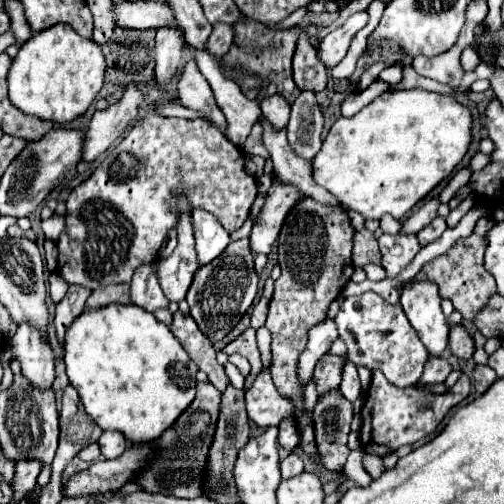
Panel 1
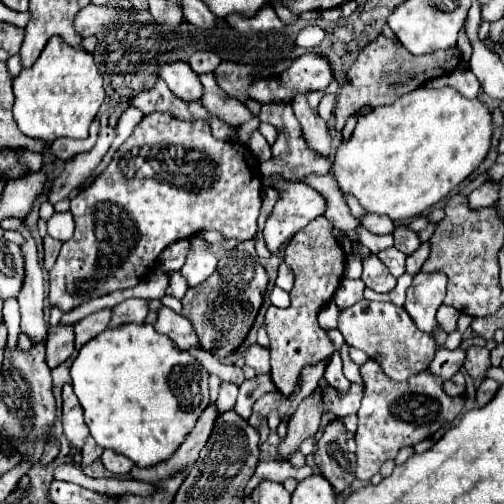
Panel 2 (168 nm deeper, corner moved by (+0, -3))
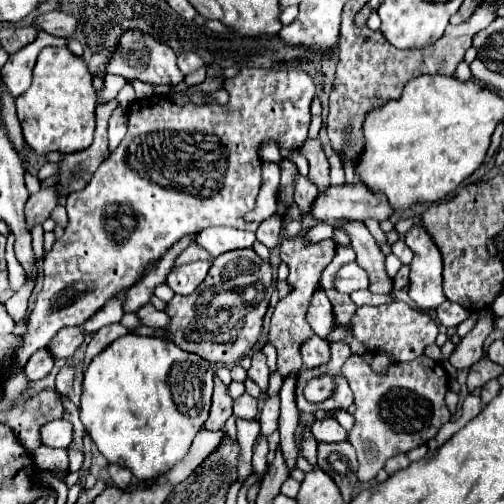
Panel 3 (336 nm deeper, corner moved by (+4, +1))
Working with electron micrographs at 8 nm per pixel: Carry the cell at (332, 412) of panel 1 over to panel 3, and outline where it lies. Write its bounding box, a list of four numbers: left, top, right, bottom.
[318,442,358,502]

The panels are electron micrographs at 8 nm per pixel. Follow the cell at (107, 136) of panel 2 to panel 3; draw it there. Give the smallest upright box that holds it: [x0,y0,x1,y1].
[24,186,56,230]

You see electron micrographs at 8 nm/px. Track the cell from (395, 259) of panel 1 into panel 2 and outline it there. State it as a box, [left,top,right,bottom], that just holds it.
[376,248,406,278]

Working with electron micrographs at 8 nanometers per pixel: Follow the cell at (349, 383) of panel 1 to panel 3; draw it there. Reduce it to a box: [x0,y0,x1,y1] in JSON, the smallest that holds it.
[300,334,330,368]

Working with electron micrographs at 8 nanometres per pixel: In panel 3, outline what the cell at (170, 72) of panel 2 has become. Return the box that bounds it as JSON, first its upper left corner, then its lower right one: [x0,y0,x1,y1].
[106,30,184,84]

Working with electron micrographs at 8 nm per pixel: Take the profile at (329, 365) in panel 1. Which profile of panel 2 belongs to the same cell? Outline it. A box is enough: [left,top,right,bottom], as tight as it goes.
[280,384,322,460]

